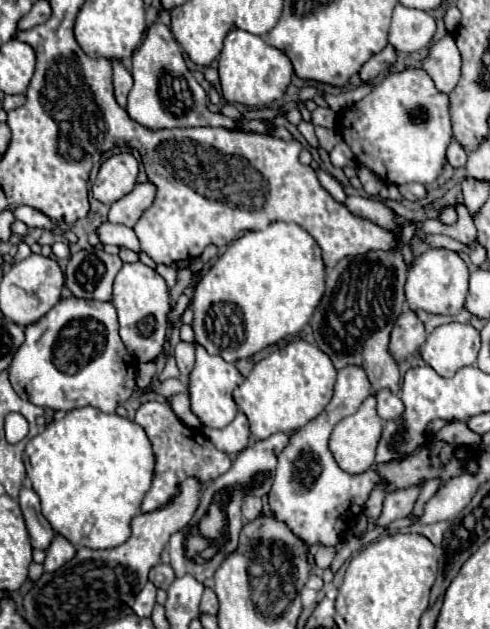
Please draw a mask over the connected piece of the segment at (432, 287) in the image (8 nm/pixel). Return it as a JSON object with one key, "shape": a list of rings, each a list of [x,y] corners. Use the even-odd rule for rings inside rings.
{"shape":[[[431,248],[425,254],[417,256],[413,262],[413,268],[409,270],[407,282],[405,282],[405,298],[409,310],[425,310],[431,314],[445,314],[455,316],[465,306],[467,296],[467,280],[469,272],[465,262],[451,250],[445,248]]]}

